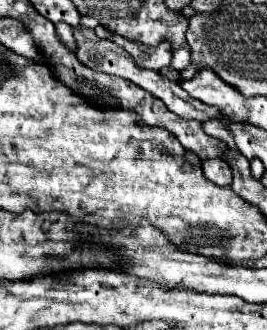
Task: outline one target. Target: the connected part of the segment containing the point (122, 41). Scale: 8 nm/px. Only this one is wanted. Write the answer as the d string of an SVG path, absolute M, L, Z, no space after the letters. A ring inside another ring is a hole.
M97 26L95 32L97 32L99 38L107 38L107 40L119 44L121 48L125 48L133 56L133 60L137 62L137 66L141 66L141 68L161 70L161 68L165 68L165 66L171 64L173 50L171 50L171 44L167 40L159 42L157 46L145 46L141 42L133 42L133 40L127 40L127 38L115 34L115 32L109 32L103 26Z

